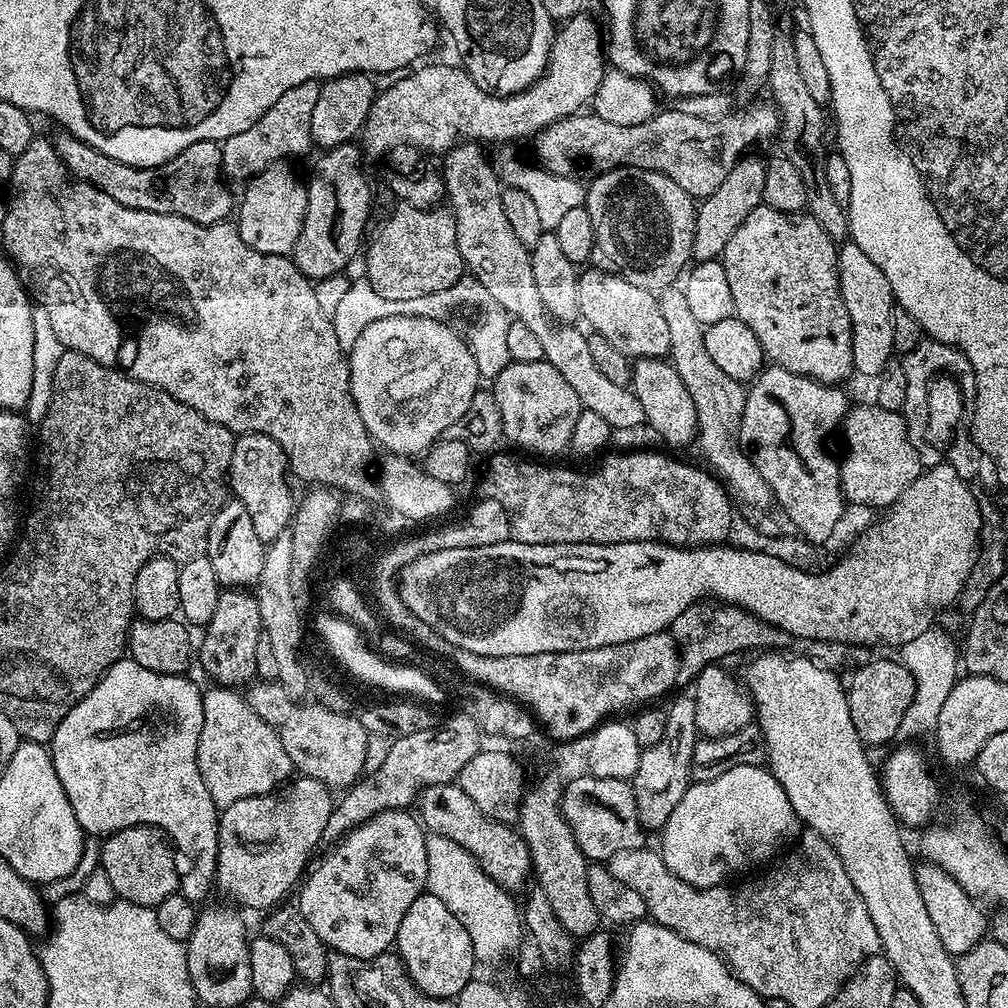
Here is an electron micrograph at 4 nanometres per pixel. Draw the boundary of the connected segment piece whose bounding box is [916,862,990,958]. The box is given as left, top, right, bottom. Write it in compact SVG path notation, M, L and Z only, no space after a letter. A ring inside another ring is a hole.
M917 863L916 881L922 890L922 903L930 914L930 922L934 922L934 931L951 956L959 958L986 939L990 932L990 920L987 915L984 917L985 909L977 900L970 898L970 894L966 894L966 890L962 890L962 886L958 886L958 882L942 870L942 866Z

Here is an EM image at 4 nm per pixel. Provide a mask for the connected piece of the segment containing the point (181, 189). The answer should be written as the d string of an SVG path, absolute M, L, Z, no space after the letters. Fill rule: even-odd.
M63 130L51 137L60 161L77 181L92 184L98 191L110 194L114 202L130 206L134 210L150 210L158 214L174 214L190 218L199 224L219 224L227 221L234 212L234 196L228 193L229 185L222 177L222 154L220 144L215 140L203 140L186 146L174 158L157 168L139 168L118 162L74 138Z

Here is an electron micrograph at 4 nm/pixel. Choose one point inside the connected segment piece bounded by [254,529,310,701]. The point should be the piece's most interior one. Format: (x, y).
(278, 606)

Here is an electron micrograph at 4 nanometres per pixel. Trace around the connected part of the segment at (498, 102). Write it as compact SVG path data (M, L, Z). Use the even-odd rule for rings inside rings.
M583 15L574 16L561 27L564 28L561 32L559 29L555 33L544 75L526 90L512 96L483 92L460 66L451 68L448 64L421 63L405 71L401 80L383 89L372 101L364 131L358 137L363 151L367 155L369 152L372 156L384 156L387 152L395 153L411 146L416 150L429 148L432 152L444 154L461 141L532 138L546 126L577 115L595 101L606 71L606 48L602 36L587 28L584 19Z

